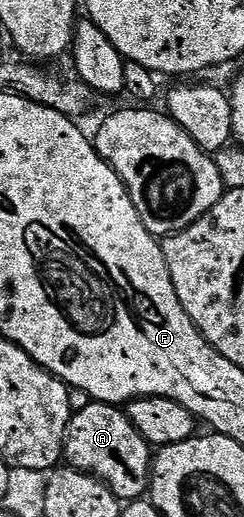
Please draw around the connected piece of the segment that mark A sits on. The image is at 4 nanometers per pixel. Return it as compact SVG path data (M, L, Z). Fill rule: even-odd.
M92 401L89 408L74 413L65 430L63 458L72 469L105 483L119 500L141 500L146 497L154 455L149 442L135 432L135 424L131 424L120 405Z

